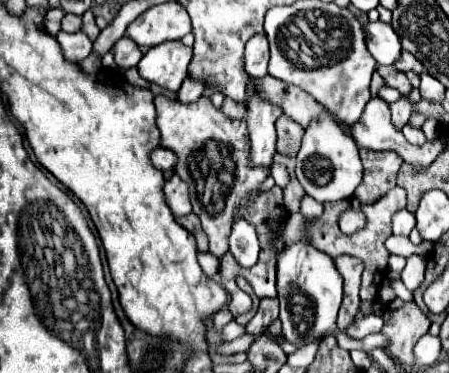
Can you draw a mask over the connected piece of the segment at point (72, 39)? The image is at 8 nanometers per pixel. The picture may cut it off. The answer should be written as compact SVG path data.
M60 31L56 35L56 41L60 43L64 57L72 63L80 63L82 59L86 59L92 53L92 41L82 31L78 31L78 33Z

